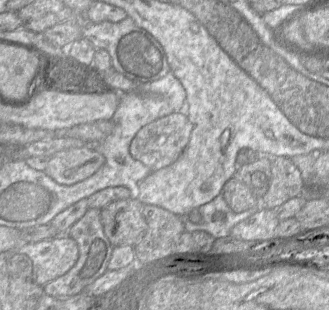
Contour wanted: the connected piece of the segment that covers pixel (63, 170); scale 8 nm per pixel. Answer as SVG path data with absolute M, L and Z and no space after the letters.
M70 148L49 157L44 172L55 182L72 185L93 175L105 162L96 148Z

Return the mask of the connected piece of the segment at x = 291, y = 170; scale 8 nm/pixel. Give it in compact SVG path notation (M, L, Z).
M271 157L271 183L263 197L265 208L273 209L288 199L300 196L304 181L291 157Z

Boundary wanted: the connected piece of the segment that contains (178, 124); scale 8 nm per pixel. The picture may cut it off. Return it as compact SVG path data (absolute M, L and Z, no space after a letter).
M184 109L158 118L135 134L130 154L151 171L169 166L186 148L192 129L193 124Z

